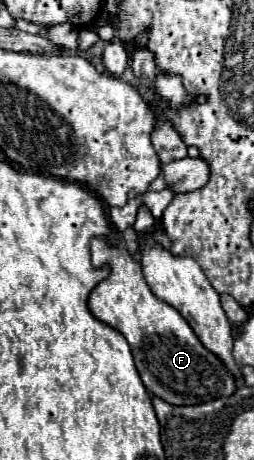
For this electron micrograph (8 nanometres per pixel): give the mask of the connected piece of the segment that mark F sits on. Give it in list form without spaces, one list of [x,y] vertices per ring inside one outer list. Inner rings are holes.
[[[95,238],[91,242],[91,262],[95,266],[111,264],[111,274],[89,294],[89,310],[97,320],[113,326],[127,338],[135,366],[149,394],[173,406],[193,406],[235,392],[235,380],[221,360],[203,348],[191,326],[173,306],[151,292],[143,278],[141,264],[125,248],[107,246],[103,240]]]

